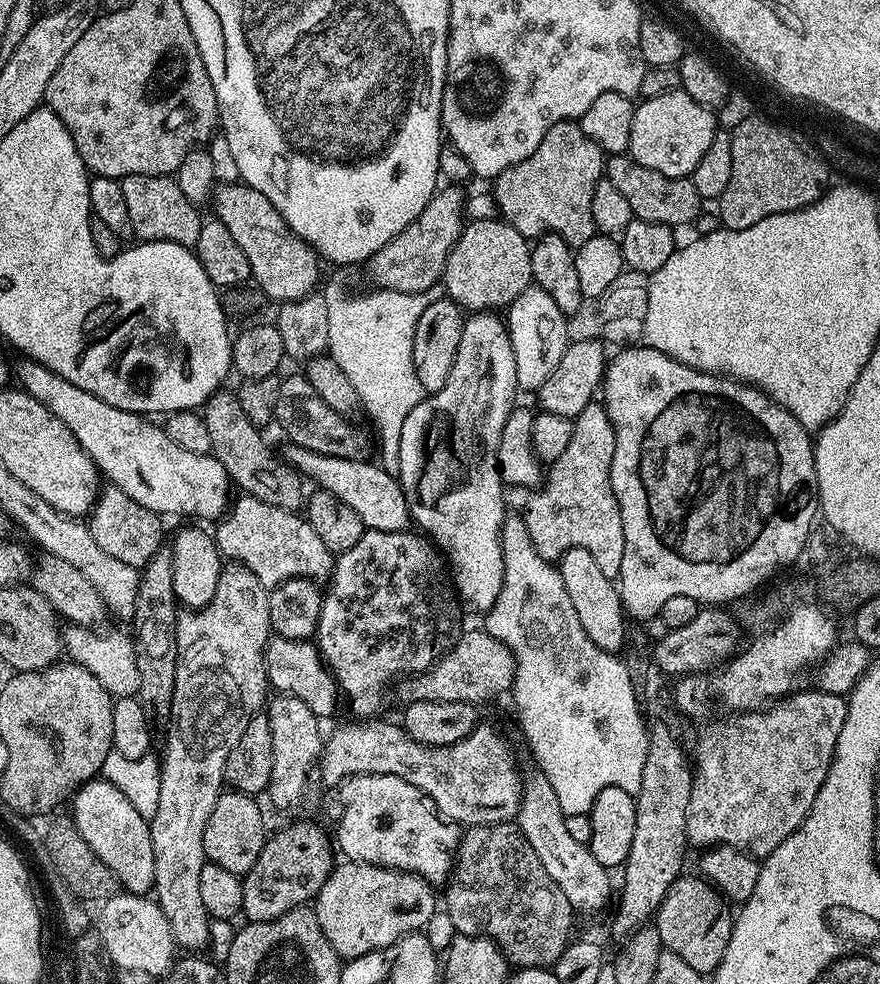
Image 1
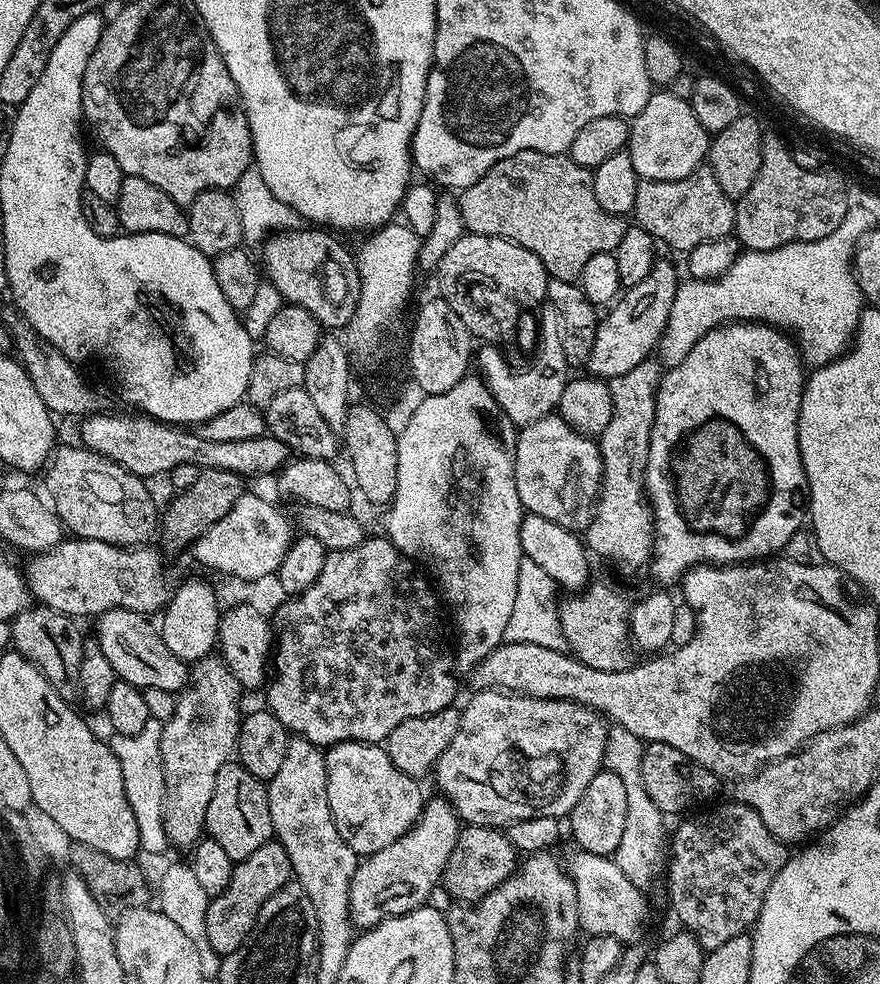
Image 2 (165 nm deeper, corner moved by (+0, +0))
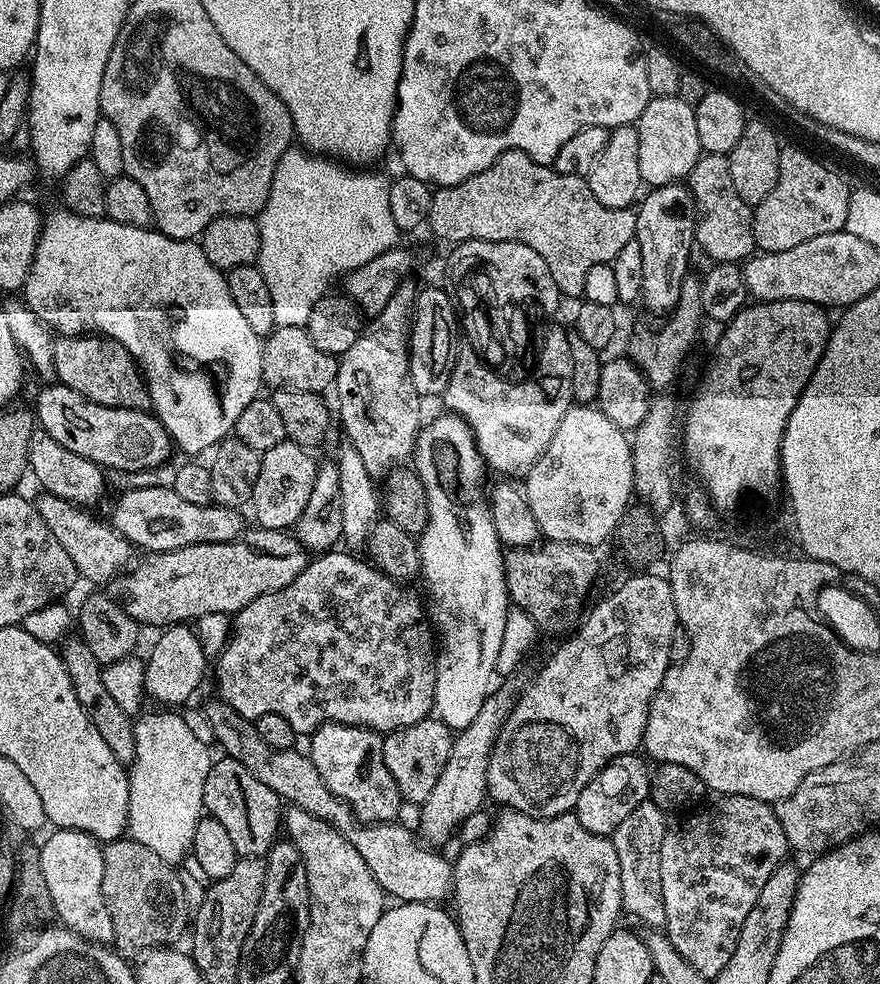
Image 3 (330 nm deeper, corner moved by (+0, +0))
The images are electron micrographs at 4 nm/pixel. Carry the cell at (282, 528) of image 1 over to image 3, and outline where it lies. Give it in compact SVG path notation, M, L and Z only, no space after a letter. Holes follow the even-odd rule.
M172 488L130 489L121 491L112 508L110 523L121 532L137 549L145 548L145 553L169 552L195 544L230 542L242 536L241 513L235 508L224 508L215 502L195 504L186 502L174 494Z

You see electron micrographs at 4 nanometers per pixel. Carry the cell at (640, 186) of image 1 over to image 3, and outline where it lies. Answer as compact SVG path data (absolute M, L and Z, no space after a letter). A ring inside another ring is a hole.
M713 152L701 155L700 160L692 167L692 173L686 177L686 187L696 201L695 243L704 247L706 255L716 264L735 264L743 262L753 255L754 226L752 225L753 209L734 190L730 182L730 162L727 156Z

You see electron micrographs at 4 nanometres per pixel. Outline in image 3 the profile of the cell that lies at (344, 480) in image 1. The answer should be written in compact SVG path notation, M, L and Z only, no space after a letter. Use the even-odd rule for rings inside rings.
M59 382L49 383L36 396L35 419L39 427L54 442L62 442L66 450L90 458L90 462L105 470L142 471L162 466L173 459L172 436L164 424L151 411L143 408L107 408L90 402L78 390Z

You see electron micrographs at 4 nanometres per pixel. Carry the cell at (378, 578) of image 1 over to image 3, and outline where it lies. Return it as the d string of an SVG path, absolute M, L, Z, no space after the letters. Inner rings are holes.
M329 550L323 554L317 555L315 558L309 559L308 564L302 570L302 574L298 574L298 578L294 578L294 582L290 582L290 586L282 586L282 590L274 590L270 594L262 594L262 598L254 598L254 602L250 602L250 606L246 606L242 611L235 613L234 623L230 628L230 635L228 643L225 644L222 654L215 657L214 668L216 664L216 688L218 691L219 699L224 700L230 706L234 706L234 710L238 710L238 714L242 714L247 720L256 721L262 714L282 714L282 718L286 718L286 722L290 722L290 726L294 726L297 734L311 734L316 729L321 728L324 724L346 724L353 728L373 728L375 732L387 734L405 728L406 726L414 726L414 722L422 722L429 719L434 712L434 694L436 693L436 653L438 651L437 641L434 639L434 628L430 623L429 617L426 615L426 604L416 592L411 592L407 583L392 580L386 573L381 572L376 566L371 563L366 564L364 561L359 560L359 555L353 554L351 551L343 550Z

